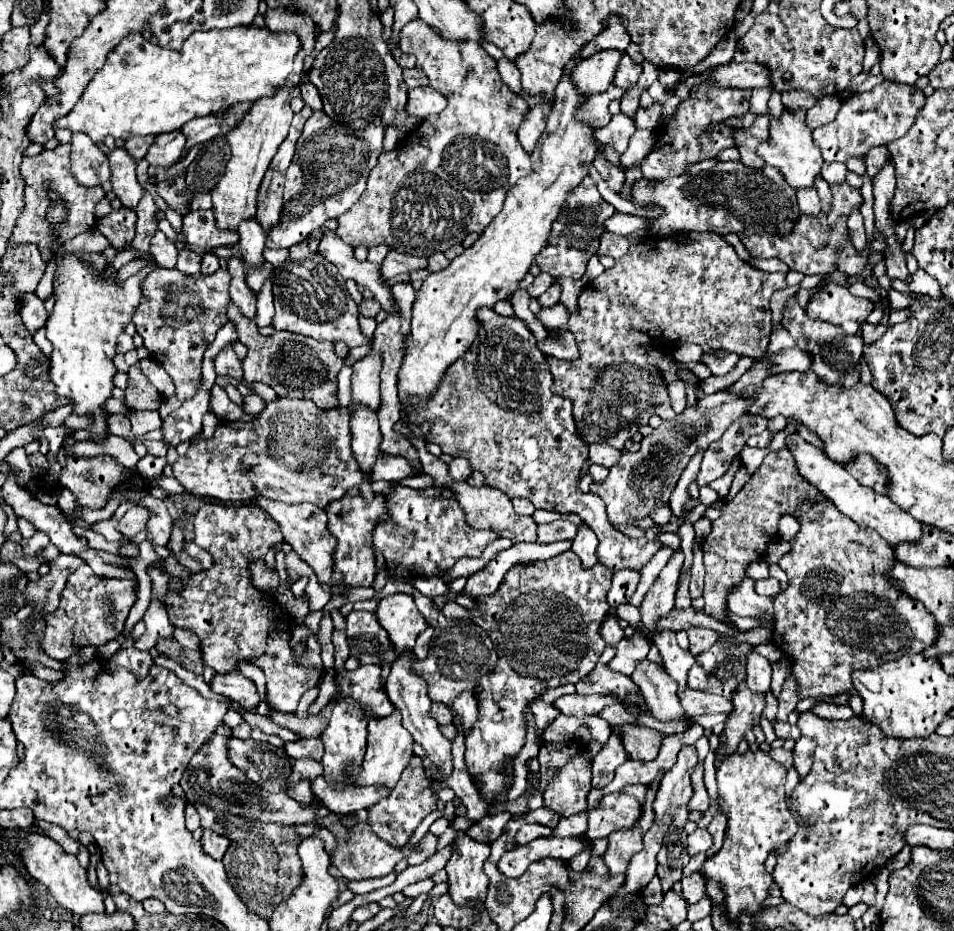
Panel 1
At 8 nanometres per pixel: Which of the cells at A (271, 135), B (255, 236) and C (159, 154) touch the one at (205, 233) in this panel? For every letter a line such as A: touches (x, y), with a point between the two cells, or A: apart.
A: touches (219, 226)
B: touches (239, 236)
C: apart

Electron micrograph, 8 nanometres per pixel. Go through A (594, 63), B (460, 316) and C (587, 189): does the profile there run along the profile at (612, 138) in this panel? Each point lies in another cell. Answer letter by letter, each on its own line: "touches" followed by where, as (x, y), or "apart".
A: apart
B: touches (594, 137)
C: apart

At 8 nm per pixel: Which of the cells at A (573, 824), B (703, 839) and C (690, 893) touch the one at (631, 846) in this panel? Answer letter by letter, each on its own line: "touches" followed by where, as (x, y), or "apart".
A: apart
B: apart
C: apart

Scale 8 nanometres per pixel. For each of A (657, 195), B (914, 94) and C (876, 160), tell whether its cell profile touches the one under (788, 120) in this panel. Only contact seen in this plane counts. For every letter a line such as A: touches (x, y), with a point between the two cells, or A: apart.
A: touches (782, 174)
B: touches (817, 146)
C: apart

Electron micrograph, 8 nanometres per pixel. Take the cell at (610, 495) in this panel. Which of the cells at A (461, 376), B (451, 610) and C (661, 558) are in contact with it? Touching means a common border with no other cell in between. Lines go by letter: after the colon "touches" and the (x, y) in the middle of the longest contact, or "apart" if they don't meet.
A: touches (605, 507)
B: apart
C: apart

